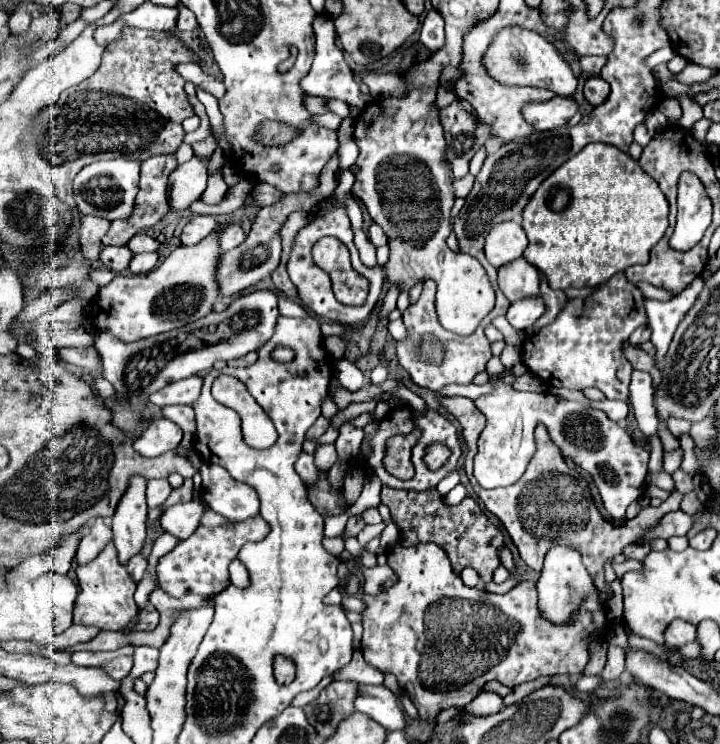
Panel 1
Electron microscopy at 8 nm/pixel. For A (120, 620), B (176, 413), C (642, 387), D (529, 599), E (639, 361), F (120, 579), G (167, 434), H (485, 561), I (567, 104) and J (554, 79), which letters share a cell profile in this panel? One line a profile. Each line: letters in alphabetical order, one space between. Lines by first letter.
A F
B
C
D
E
G
H
I
J

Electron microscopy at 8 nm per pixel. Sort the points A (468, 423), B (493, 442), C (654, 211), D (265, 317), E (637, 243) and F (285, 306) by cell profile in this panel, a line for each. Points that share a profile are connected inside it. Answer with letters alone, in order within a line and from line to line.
A
B
C E
D
F

